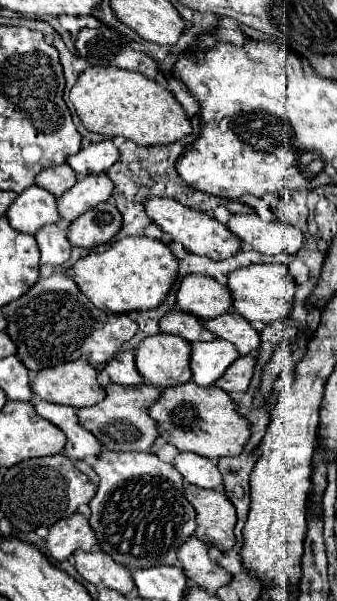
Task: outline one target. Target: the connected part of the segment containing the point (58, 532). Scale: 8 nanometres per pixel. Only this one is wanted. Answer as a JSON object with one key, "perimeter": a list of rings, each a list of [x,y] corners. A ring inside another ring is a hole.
{"perimeter":[[[81,513],[59,519],[53,527],[49,527],[47,549],[55,561],[69,559],[77,549],[91,551],[95,545],[95,531],[91,531],[89,519]]]}

